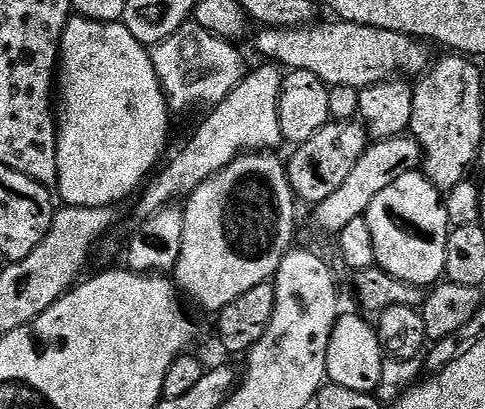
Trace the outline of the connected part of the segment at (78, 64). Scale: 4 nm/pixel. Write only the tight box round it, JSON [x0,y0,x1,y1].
[55,16,173,207]

